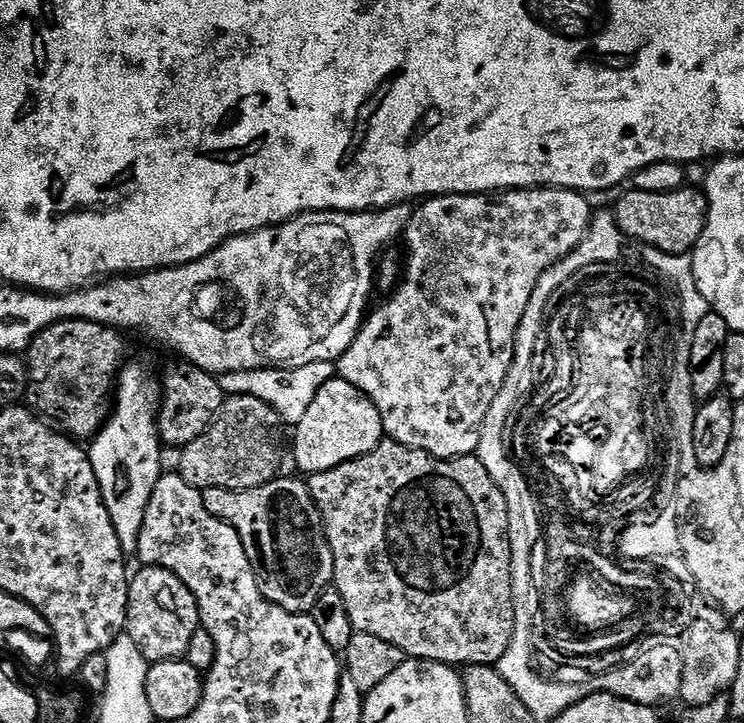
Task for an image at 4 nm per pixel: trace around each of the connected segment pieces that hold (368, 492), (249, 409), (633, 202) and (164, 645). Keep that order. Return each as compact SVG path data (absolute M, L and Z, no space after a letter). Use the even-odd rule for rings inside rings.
M385 438L379 446L370 450L370 454L354 458L350 462L342 462L342 466L334 466L325 472L313 472L307 477L308 493L320 511L320 522L324 526L324 537L328 540L330 554L334 558L332 580L334 588L342 596L346 604L353 629L362 634L374 634L374 638L382 638L382 642L390 642L390 646L398 646L405 657L413 660L433 660L439 664L467 666L469 664L486 664L496 666L507 647L510 646L514 630L514 605L511 602L510 578L510 542L508 541L508 511L506 498L502 498L502 490L494 486L494 478L486 474L486 466L474 454L455 456L452 460L444 460L440 456L431 456L417 448L408 448L396 440Z
M228 396L209 428L198 438L194 438L194 442L184 447L178 475L190 486L201 490L221 488L227 492L241 492L269 484L281 475L280 463L283 462L284 456L286 460L285 445L284 448L280 445L280 428L282 429L280 415L266 402L262 402L262 398Z
M685 186L668 194L628 190L614 207L614 215L621 233L629 241L637 240L641 246L670 255L682 255L691 253L698 238L704 236L704 227L708 221L708 200L699 187Z
M144 566L139 569L141 572L131 577L128 585L128 622L126 625L126 635L134 638L134 646L142 650L142 654L149 662L157 660L179 660L183 657L185 650L190 644L190 638L199 630L200 611L196 605L194 594L178 577L165 568L154 568Z

